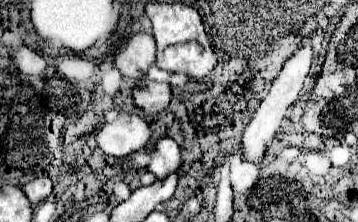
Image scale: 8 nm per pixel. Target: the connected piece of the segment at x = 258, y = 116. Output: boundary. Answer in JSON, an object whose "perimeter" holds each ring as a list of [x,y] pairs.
{"perimeter":[[[311,44],[310,46],[302,46],[294,56],[290,56],[290,58],[286,60],[286,64],[282,66],[280,74],[274,78],[274,82],[272,82],[272,86],[270,86],[266,98],[260,102],[260,106],[258,106],[254,118],[250,120],[250,124],[246,126],[246,130],[244,130],[244,134],[242,134],[242,144],[244,144],[244,148],[246,148],[246,160],[250,160],[250,162],[260,162],[260,160],[264,158],[266,140],[274,140],[274,134],[278,132],[284,114],[288,114],[290,110],[292,110],[292,114],[296,114],[296,116],[300,118],[300,124],[303,126],[302,117],[305,112],[306,104],[317,82],[317,79],[314,81],[312,78],[310,64],[312,64]]]}

